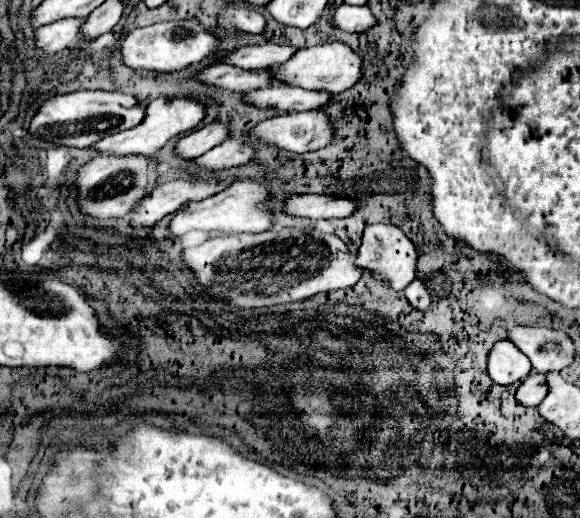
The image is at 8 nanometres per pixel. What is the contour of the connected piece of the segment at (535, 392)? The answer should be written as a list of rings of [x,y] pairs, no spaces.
[[[532,372],[516,390],[516,400],[526,406],[538,406],[548,394],[546,372]]]

